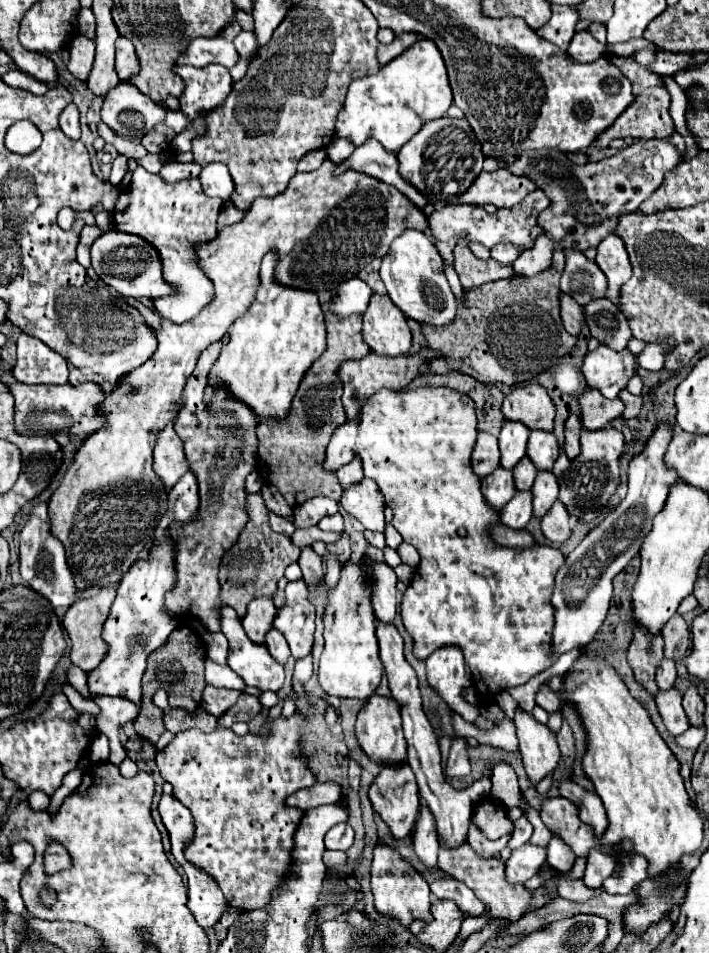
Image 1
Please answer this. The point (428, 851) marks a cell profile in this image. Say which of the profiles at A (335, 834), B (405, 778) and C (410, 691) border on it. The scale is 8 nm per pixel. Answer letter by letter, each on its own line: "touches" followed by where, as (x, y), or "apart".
A: apart
B: touches (416, 817)
C: touches (434, 818)

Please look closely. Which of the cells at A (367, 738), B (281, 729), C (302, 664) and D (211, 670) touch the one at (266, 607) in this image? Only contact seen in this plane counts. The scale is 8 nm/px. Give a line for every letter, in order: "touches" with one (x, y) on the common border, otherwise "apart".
A: apart
B: apart
C: apart
D: apart

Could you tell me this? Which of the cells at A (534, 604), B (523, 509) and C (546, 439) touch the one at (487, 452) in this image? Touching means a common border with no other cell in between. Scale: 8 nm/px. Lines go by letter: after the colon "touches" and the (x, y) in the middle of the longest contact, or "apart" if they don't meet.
A: touches (471, 457)
B: apart
C: apart

